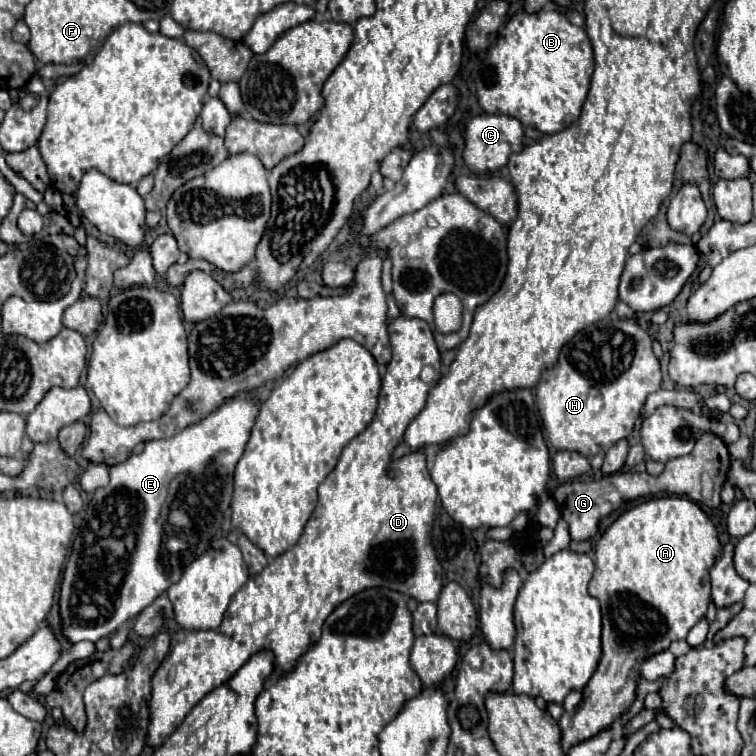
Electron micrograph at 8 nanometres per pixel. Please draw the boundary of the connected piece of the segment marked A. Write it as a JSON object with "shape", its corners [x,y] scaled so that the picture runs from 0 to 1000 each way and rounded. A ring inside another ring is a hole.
{"shape":[[[905,656],[860,659],[825,680],[820,680],[788,717],[788,757],[778,783],[796,802],[796,870],[772,910],[772,926],[741,950],[743,992],[751,995],[759,984],[783,976],[794,966],[807,963],[839,929],[844,881],[852,870],[876,862],[892,847],[905,847],[918,825],[923,825],[939,796],[939,751],[952,733],[950,704],[931,675]]]}

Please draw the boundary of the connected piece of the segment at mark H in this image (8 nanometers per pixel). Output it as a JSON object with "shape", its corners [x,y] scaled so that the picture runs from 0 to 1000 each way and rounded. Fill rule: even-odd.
{"shape":[[[810,415],[765,439],[743,458],[738,479],[717,489],[717,500],[709,511],[709,534],[725,582],[735,595],[759,595],[775,606],[783,606],[799,601],[807,590],[836,571],[839,556],[852,540],[857,521],[868,519],[873,508],[873,479],[862,466],[862,447],[857,439],[849,437],[839,423],[825,423]]]}

